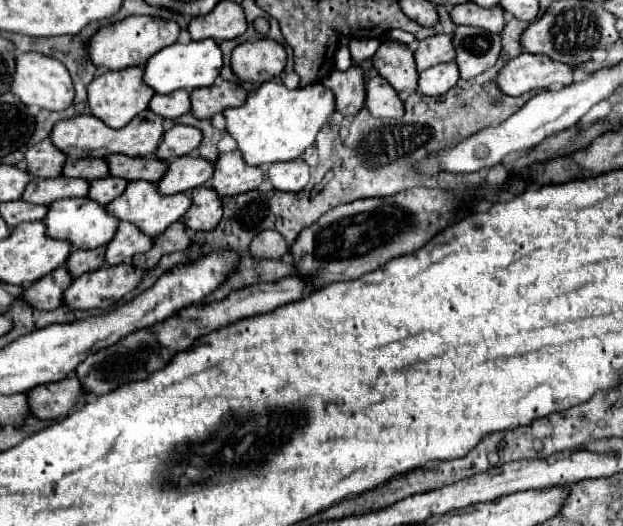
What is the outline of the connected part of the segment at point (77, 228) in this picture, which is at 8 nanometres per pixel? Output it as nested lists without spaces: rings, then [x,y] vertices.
[[[79,197],[79,199],[59,199],[51,203],[47,217],[43,219],[43,225],[47,229],[47,237],[51,239],[69,241],[75,249],[97,249],[113,239],[119,221],[113,215],[109,215],[105,207],[97,205],[89,197]]]

